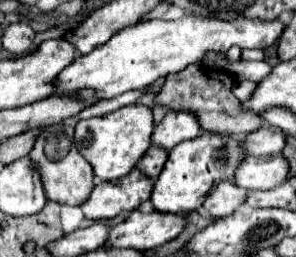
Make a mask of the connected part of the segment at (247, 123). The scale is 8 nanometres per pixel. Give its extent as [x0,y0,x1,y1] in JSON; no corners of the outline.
[155,65,263,135]

